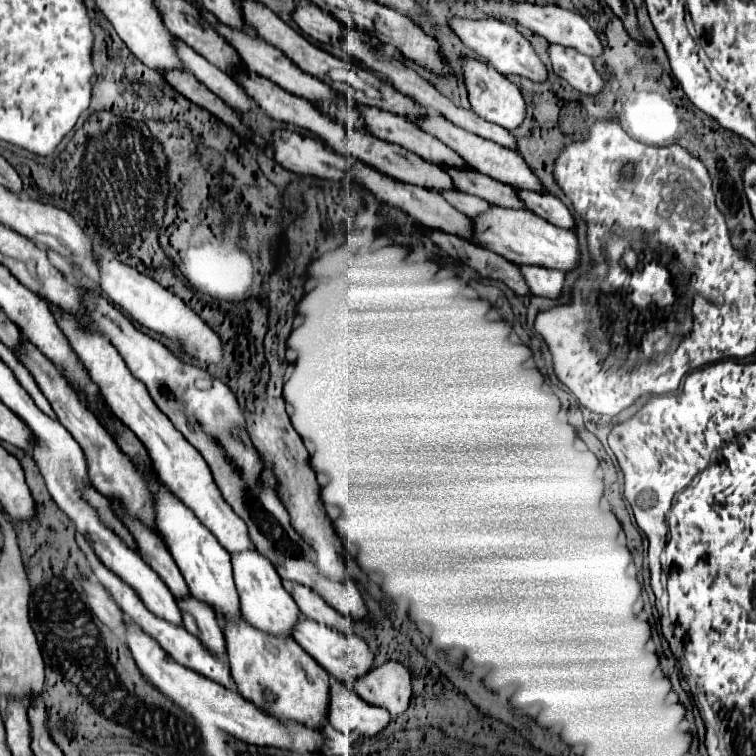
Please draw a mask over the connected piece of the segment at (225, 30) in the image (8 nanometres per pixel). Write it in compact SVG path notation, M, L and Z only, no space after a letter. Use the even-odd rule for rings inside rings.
M200 8L200 10L202 10L202 18L206 18L210 22L210 26L214 26L214 30L218 30L218 34L222 34L228 42L232 42L238 58L244 62L244 66L250 72L256 72L256 74L276 82L278 86L282 86L286 92L296 94L300 98L306 98L310 102L324 102L324 100L330 100L330 98L338 98L338 94L334 94L334 90L330 90L326 84L318 82L316 78L310 78L306 72L298 70L298 66L292 66L292 62L280 50L276 50L274 46L254 38L254 34L248 34L244 30L232 30L230 26L222 26L222 22L218 22L218 18L214 18L214 14L208 14L206 8Z

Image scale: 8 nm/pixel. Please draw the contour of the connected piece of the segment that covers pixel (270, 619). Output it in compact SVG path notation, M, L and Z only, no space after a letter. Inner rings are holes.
M258 552L232 554L232 566L234 566L234 582L240 594L242 616L246 618L246 622L256 630L264 630L264 634L292 638L292 630L298 624L300 610L292 600L292 596L284 590L276 568Z

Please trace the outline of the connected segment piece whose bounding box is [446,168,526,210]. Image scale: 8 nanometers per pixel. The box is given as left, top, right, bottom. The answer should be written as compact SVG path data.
M446 168L446 170L452 176L454 186L460 192L474 194L474 196L484 198L486 202L490 202L494 206L502 206L502 208L514 208L514 210L526 208L524 202L520 200L520 196L514 192L514 188L510 188L490 176L478 174L478 170L450 170L450 168Z

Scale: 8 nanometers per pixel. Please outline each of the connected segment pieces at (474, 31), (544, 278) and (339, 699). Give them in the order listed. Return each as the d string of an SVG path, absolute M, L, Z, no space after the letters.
M452 18L450 30L456 32L468 48L472 48L478 56L482 56L488 64L492 64L492 68L496 68L500 74L504 74L504 76L516 74L516 76L524 76L532 82L546 82L546 78L548 78L546 66L540 62L538 54L530 46L530 42L516 30L514 24L506 24L506 22L500 22L500 20Z
M520 266L528 286L536 296L544 296L550 300L558 300L566 294L564 274L558 270L546 270L540 266Z
M330 678L330 712L328 722L338 732L358 730L364 738L380 734L390 724L390 714L384 708L366 704L346 684Z

